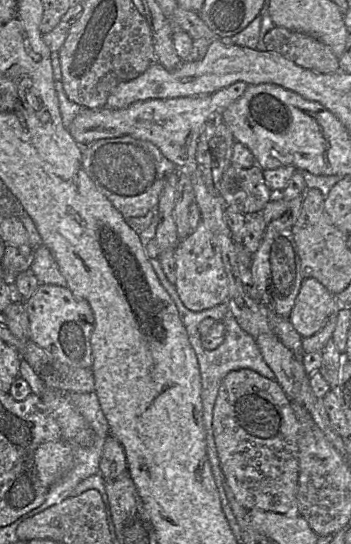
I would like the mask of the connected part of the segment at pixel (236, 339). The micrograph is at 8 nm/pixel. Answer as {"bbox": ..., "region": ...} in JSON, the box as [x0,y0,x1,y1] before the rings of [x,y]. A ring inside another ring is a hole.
{"bbox":[149,259,275,489],"region":[[[149,259],[150,264],[156,273],[162,287],[166,290],[169,294],[171,299],[173,300],[174,304],[179,313],[179,317],[182,323],[185,326],[189,343],[192,349],[195,352],[198,365],[199,365],[199,372],[201,378],[201,400],[202,400],[202,408],[203,408],[203,423],[206,430],[206,440],[207,440],[207,453],[208,458],[211,464],[212,474],[214,476],[215,485],[218,489],[217,482],[216,482],[216,474],[214,470],[214,457],[217,456],[217,448],[214,439],[213,433],[213,409],[214,405],[218,396],[219,388],[224,377],[233,370],[239,369],[251,369],[265,378],[268,379],[275,379],[275,374],[272,369],[268,366],[265,362],[262,353],[257,345],[257,342],[254,337],[246,333],[237,323],[234,316],[229,312],[229,307],[227,303],[223,303],[217,305],[213,308],[206,309],[200,312],[193,312],[186,308],[183,303],[181,302],[176,288],[172,285],[169,280],[167,279],[161,264],[157,259]],[[205,319],[214,319],[216,322],[223,322],[225,327],[225,337],[223,342],[213,350],[206,350],[202,345],[202,334],[199,330],[199,324]]]}

